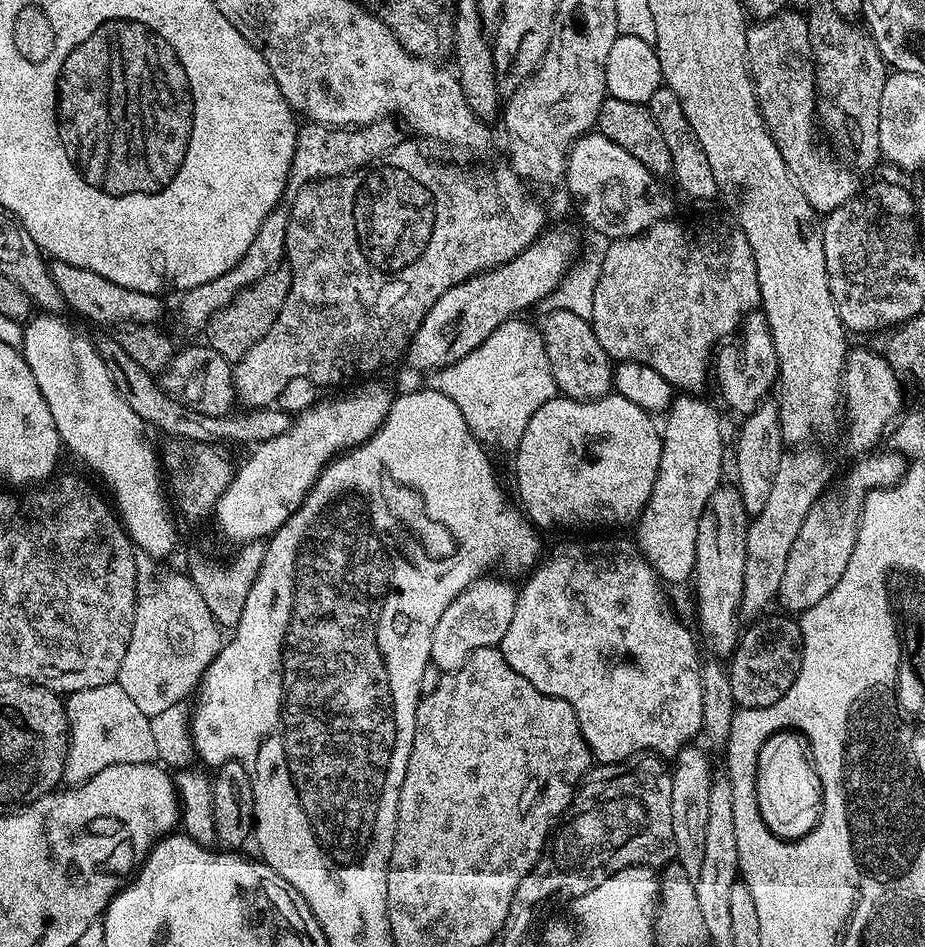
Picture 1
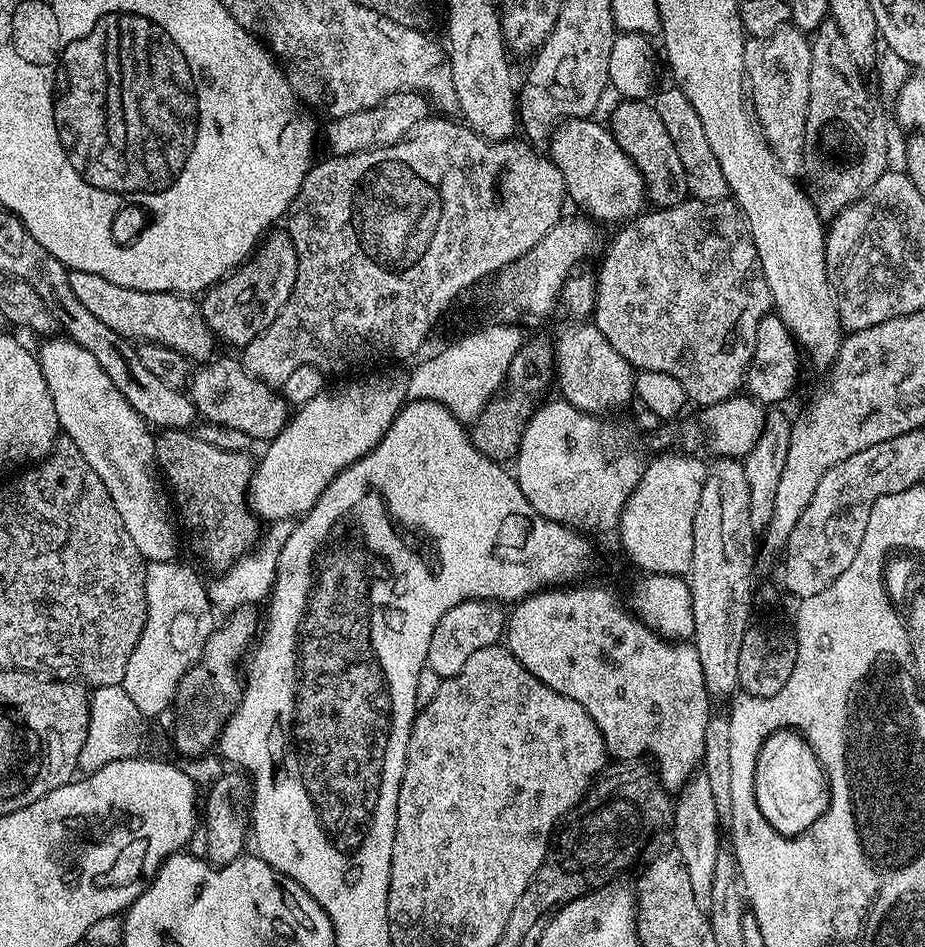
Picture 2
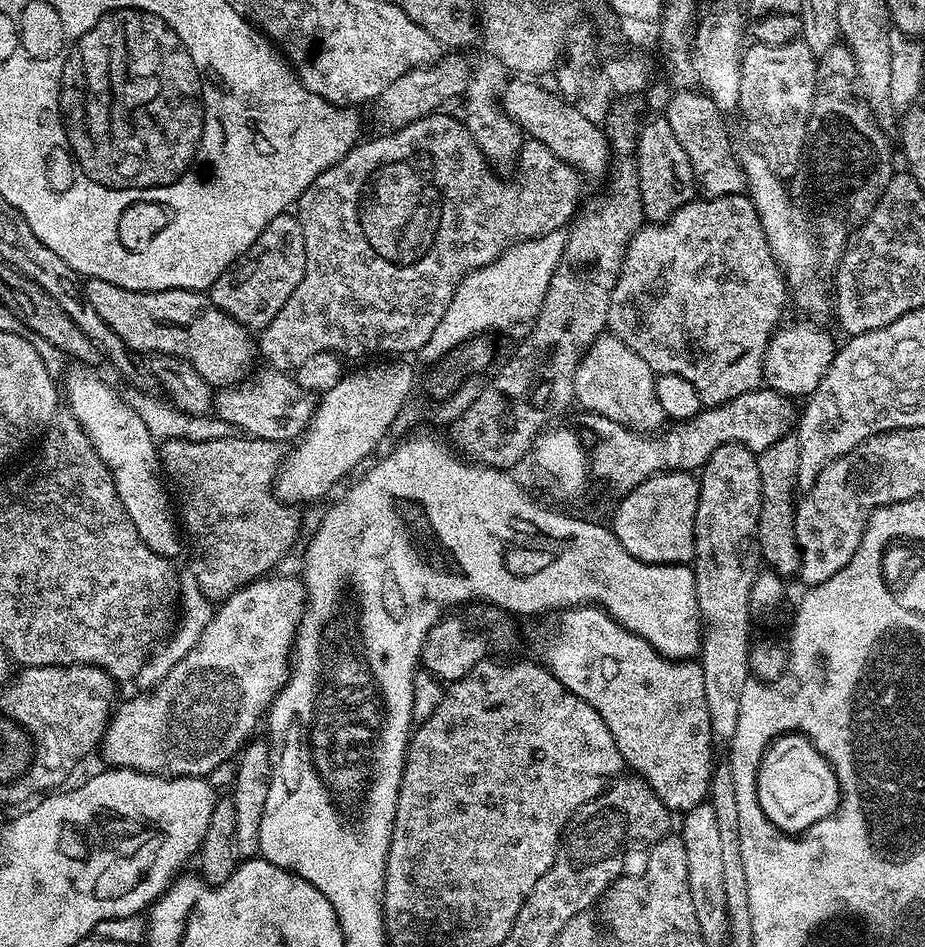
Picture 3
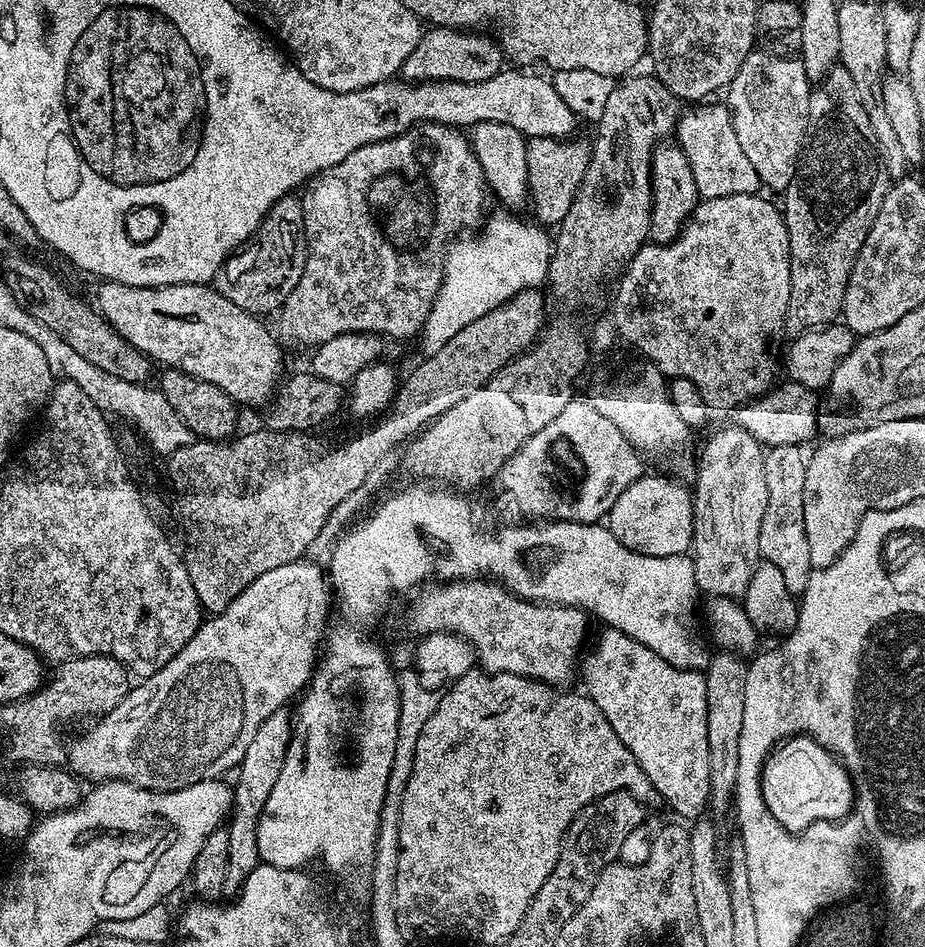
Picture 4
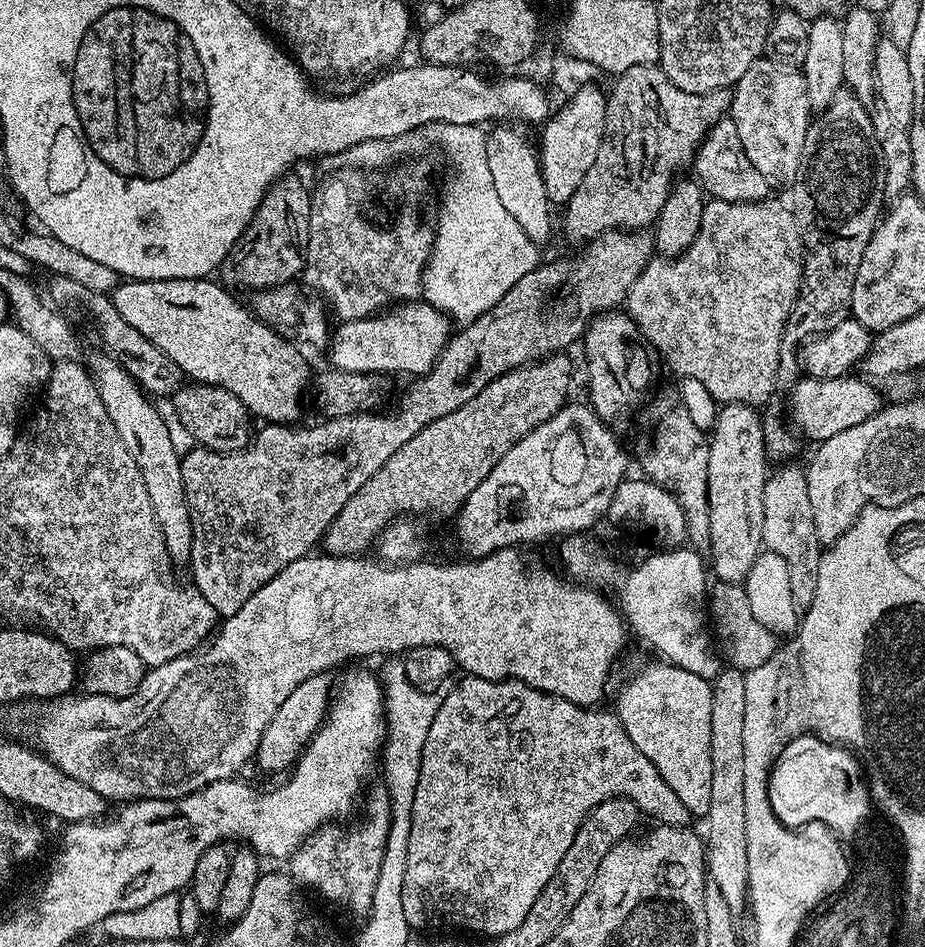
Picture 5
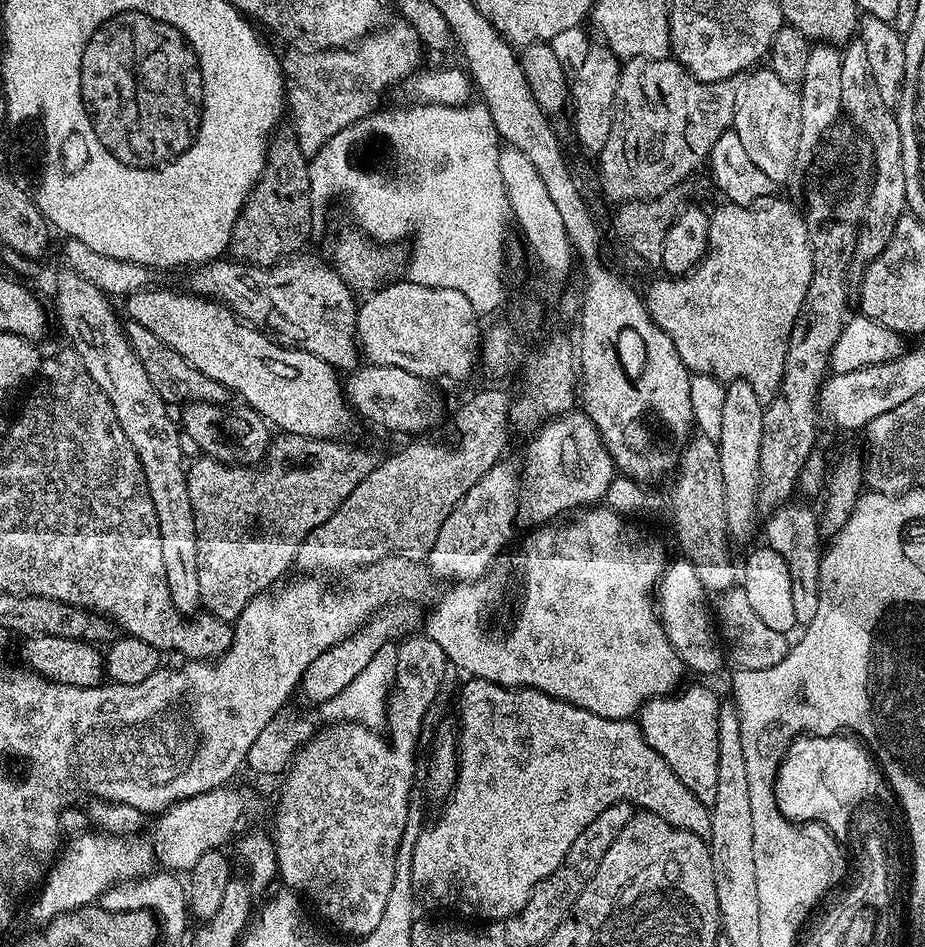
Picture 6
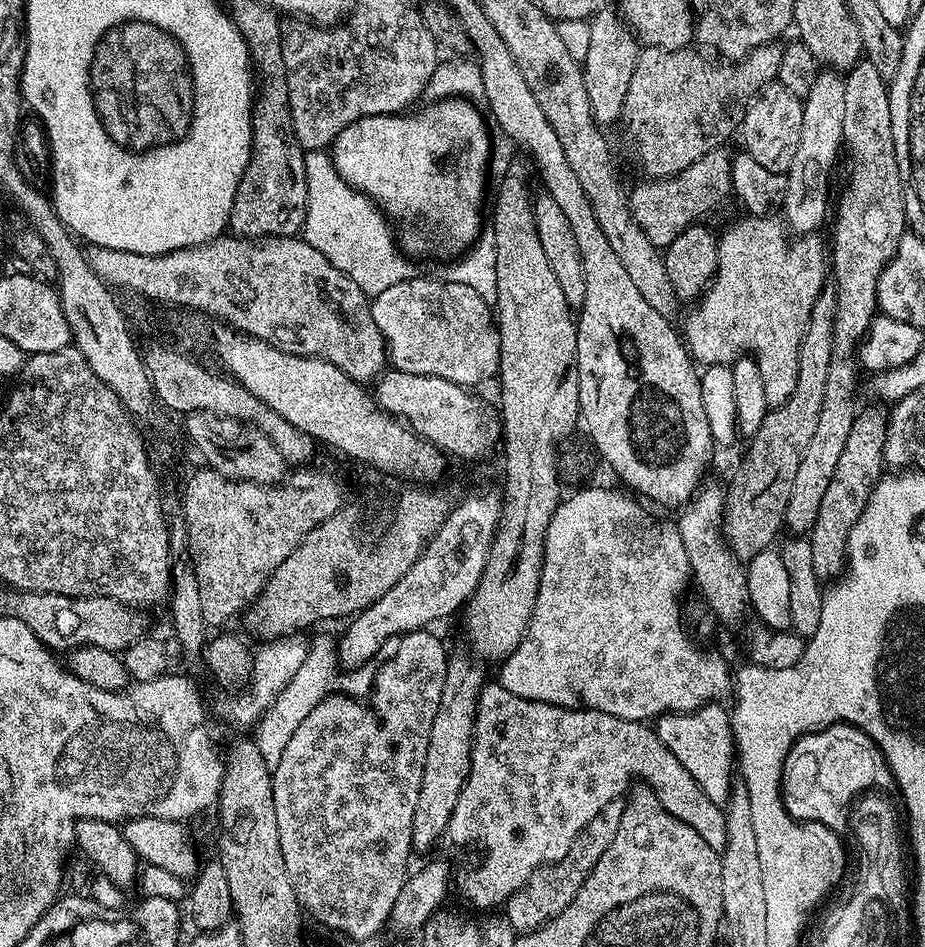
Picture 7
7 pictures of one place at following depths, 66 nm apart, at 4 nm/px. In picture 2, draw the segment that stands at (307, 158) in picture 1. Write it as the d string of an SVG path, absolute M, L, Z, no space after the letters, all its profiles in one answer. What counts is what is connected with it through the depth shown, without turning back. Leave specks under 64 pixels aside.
M395 92L382 98L378 106L367 108L358 114L346 114L329 119L327 121L329 153L332 156L349 156L371 148L385 148L397 144L407 136L409 130L426 118L429 108L430 101L423 92Z

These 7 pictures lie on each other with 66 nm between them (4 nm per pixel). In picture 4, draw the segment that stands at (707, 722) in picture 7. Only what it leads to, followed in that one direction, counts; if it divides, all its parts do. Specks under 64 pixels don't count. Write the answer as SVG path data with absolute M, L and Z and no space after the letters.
M605 627L603 631L604 633L597 638L592 653L589 656L587 653L582 660L582 680L584 676L585 688L583 688L583 691L589 700L596 703L598 710L602 710L602 714L606 714L606 722L610 722L614 734L618 734L618 738L622 738L626 750L630 750L630 754L634 754L634 758L638 762L638 766L642 766L646 778L650 778L654 790L658 790L661 801L665 805L668 803L678 815L685 816L685 818L680 817L685 821L695 822L701 819L710 808L710 742L706 742L706 682L704 681L703 671L691 672L688 668L670 666L670 662L658 658L658 654L654 654L654 650L642 646L642 642L622 634L617 628Z

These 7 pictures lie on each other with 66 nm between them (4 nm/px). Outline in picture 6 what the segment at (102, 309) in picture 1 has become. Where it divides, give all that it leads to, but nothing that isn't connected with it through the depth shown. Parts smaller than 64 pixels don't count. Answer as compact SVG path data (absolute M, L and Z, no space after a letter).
M149 287L142 292L136 292L127 297L128 316L134 322L146 326L170 350L178 350L194 370L202 370L206 378L214 378L214 382L222 382L229 393L241 396L243 403L264 417L273 429L289 436L308 436L311 440L335 440L344 438L352 428L354 413L344 394L344 385L337 369L333 368L322 358L301 348L285 348L277 344L270 336L259 332L251 324L245 324L219 304L217 300L210 300L207 296L196 296L187 290L175 292L172 288Z

